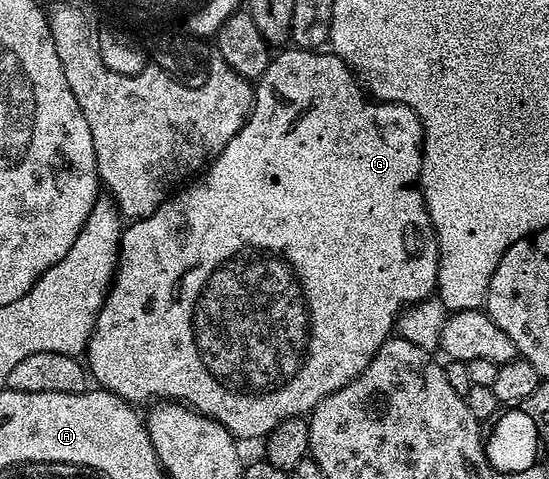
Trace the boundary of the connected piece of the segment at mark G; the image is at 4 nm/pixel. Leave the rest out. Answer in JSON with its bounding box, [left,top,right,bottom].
[87,47,437,439]

